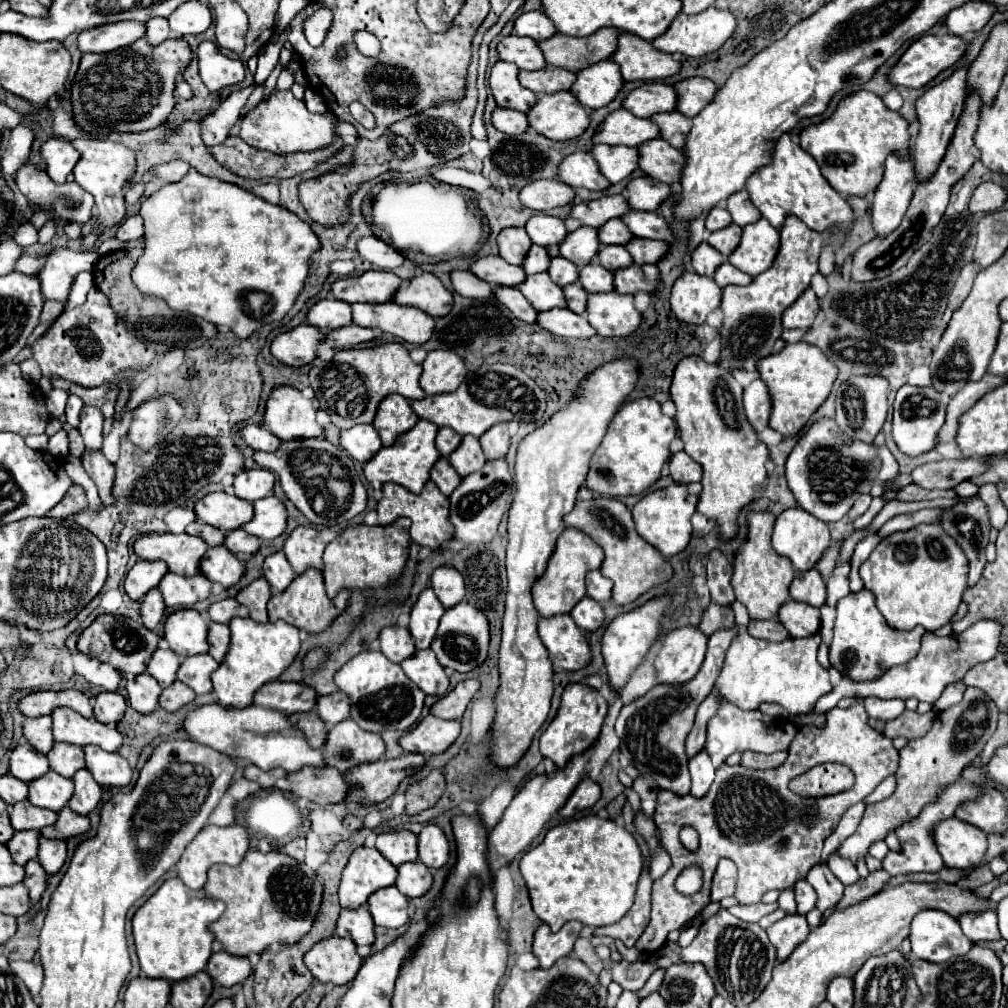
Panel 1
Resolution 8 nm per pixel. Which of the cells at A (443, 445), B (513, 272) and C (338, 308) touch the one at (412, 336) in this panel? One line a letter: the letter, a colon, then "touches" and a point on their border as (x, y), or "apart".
A: apart
B: apart
C: touches (351, 313)

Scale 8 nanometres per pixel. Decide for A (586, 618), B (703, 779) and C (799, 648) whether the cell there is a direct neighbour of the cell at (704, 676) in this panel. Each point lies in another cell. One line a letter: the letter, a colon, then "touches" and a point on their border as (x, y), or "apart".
A: apart
B: touches (689, 775)
C: touches (725, 656)

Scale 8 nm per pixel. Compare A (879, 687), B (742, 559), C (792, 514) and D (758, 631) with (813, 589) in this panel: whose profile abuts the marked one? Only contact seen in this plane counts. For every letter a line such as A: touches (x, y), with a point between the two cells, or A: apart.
A: apart
B: touches (789, 585)
C: touches (805, 570)
D: apart

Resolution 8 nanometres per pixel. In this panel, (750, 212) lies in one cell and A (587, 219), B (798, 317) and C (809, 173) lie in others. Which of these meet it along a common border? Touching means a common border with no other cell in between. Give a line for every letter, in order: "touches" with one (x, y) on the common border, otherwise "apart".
A: apart
B: apart
C: touches (753, 202)

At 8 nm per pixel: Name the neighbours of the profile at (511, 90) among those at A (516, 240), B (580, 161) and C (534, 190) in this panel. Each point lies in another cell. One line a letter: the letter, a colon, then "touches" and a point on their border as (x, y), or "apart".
A: apart
B: apart
C: apart

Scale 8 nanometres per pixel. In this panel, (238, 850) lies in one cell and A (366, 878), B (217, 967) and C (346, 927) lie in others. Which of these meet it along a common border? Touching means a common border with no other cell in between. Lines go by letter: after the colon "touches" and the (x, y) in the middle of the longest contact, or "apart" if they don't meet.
A: apart
B: apart
C: apart

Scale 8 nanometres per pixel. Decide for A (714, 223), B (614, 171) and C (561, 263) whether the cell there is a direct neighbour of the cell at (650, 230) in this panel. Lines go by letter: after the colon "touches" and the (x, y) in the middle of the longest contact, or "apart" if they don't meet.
A: apart
B: apart
C: apart

